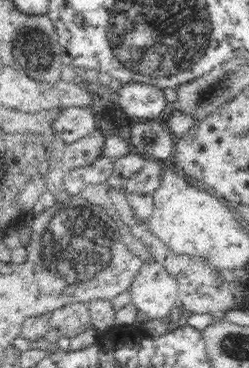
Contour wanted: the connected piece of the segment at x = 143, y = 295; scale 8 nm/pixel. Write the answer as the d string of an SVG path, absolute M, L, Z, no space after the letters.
M145 261L130 285L126 299L147 315L149 320L167 320L171 309L179 304L178 283L166 266Z

